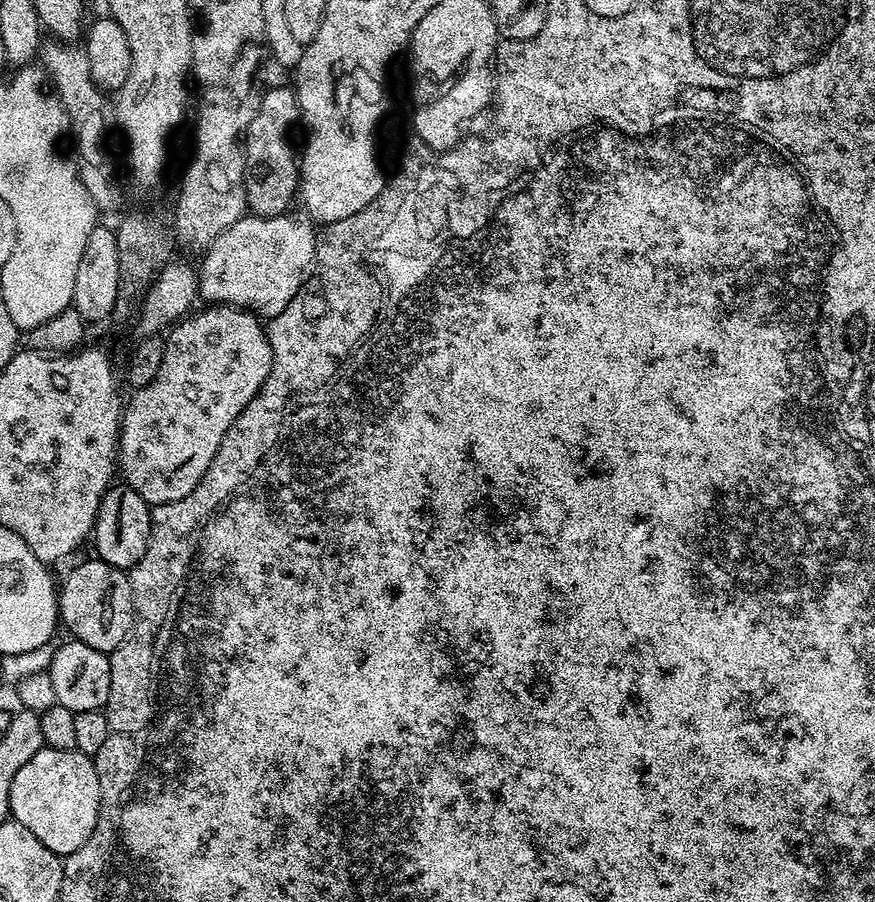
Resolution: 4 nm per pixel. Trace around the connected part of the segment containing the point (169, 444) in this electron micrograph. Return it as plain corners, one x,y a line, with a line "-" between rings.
229,304
204,306
201,312
195,312
171,325
158,374
146,386
135,389
122,408
118,472
123,483
142,494
150,506
178,502
202,482
214,454
218,454
218,446
222,446
222,438
270,374
272,347
261,317

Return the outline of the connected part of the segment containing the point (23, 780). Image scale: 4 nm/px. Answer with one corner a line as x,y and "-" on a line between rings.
42,747
10,785
10,816
18,821
46,850
55,856
67,858
88,841
95,830
100,813
100,783
93,757
77,752
75,748
56,750

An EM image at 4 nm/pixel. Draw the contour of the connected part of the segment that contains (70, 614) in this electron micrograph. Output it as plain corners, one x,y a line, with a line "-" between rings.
99,558
84,560
59,585
60,624
68,627
75,639
105,654
128,639
134,623
132,581
122,568
110,566

